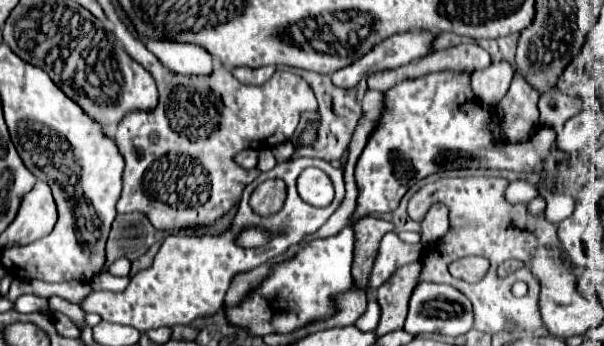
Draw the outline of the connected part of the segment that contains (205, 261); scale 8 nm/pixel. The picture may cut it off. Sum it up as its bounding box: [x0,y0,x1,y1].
[80,158,344,330]

